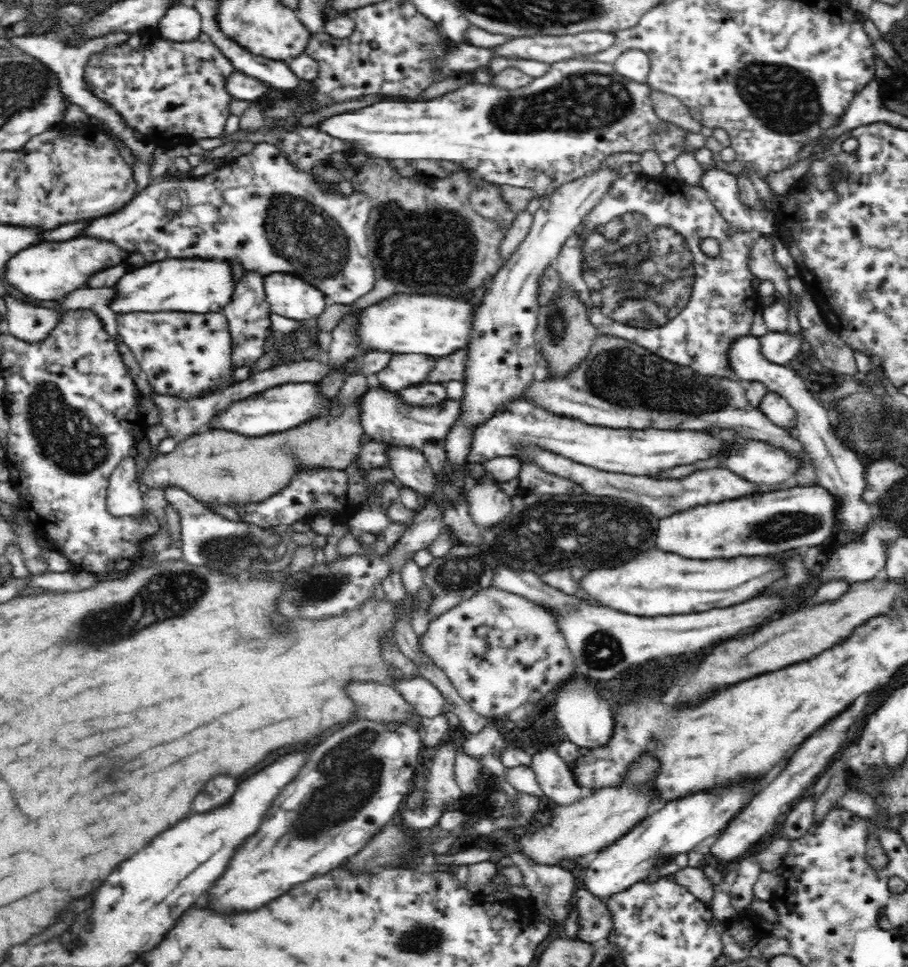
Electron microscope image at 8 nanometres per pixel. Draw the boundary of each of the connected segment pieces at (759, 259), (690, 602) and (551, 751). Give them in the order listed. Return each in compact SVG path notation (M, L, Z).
M761 236L754 242L750 253L750 270L758 280L770 280L774 283L776 291L782 293L786 300L792 298L789 287L789 276L786 271L778 264L774 257L774 243L770 236Z
M657 548L638 552L622 566L602 566L584 574L578 581L592 600L602 606L638 616L690 614L710 608L730 607L750 600L781 575L773 557L738 557L736 559L687 559Z
M544 744L542 748L538 748L532 754L531 765L546 800L570 806L580 802L585 796L584 788L574 782L571 770L554 748L554 744Z

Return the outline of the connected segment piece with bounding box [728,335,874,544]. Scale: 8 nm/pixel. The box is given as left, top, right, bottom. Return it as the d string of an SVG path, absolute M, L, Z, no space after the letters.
M748 335L740 338L734 345L730 346L728 352L730 363L734 367L735 376L747 384L749 382L760 382L768 387L769 392L774 392L783 396L788 404L796 411L797 424L794 426L794 435L802 441L804 449L810 453L814 459L813 477L817 484L824 487L832 496L834 501L833 524L834 536L840 534L844 540L848 538L850 544L862 539L864 533L869 529L870 520L874 516L874 506L864 501L866 494L866 464L858 460L854 450L850 450L835 435L832 427L828 423L828 410L808 392L804 380L794 372L792 368L776 364L766 358L762 352L760 338Z

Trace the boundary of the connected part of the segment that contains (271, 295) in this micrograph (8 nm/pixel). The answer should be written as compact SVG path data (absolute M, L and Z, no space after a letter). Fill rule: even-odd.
M271 272L263 276L265 299L272 313L304 320L319 318L326 308L325 294L303 278L288 272Z

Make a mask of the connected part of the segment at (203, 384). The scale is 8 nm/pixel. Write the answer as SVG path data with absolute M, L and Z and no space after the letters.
M132 312L116 315L116 323L118 334L146 372L154 393L189 399L230 386L235 370L229 355L232 341L221 312Z

